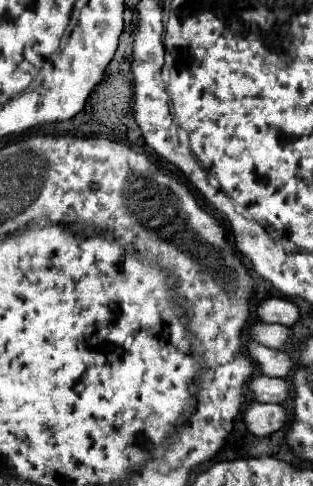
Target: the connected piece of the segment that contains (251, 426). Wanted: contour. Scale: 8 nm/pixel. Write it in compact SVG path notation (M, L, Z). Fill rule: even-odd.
M250 404L242 420L254 436L268 436L284 426L286 410L280 404Z

